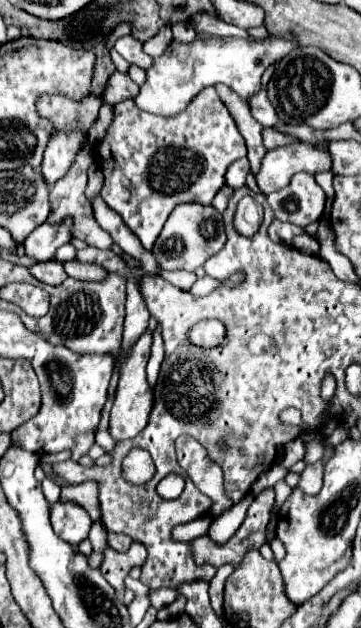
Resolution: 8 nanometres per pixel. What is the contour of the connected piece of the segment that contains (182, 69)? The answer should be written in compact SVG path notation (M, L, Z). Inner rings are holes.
M228 37L228 39L214 39L214 41L200 41L196 39L190 45L172 43L164 55L154 59L154 65L146 71L148 79L140 87L140 93L134 97L134 103L154 115L170 117L184 111L188 103L194 99L208 85L224 83L238 93L238 97L250 103L250 93L258 93L260 77L270 63L280 61L286 53L296 47L294 41L268 37L264 41L248 41L242 37Z

